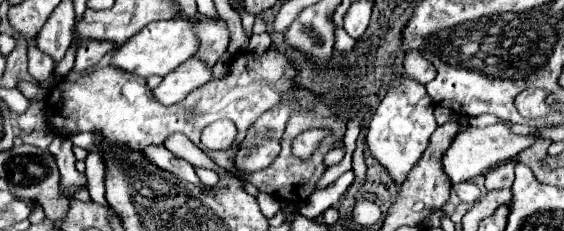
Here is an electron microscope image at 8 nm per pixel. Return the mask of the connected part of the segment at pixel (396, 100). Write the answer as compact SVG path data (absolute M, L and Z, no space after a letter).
M394 66L392 74L394 78L388 86L388 92L370 120L366 140L372 158L388 172L394 184L400 186L408 178L408 172L416 166L416 160L420 160L424 148L428 148L428 140L436 130L436 120L432 114L432 100L426 88L422 84L416 84L406 72L400 72Z

